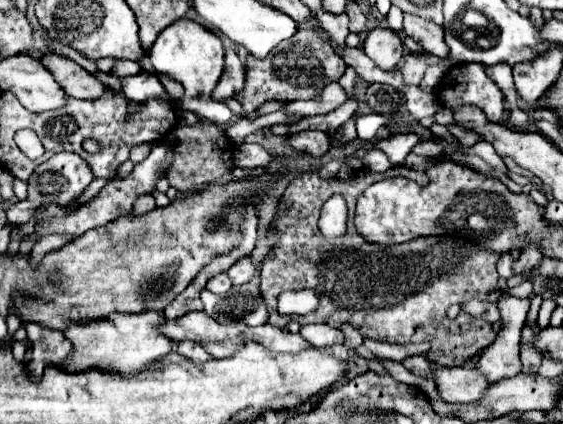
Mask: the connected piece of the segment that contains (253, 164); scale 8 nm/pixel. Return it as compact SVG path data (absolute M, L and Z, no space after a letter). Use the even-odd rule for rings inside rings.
M243 142L237 150L235 150L235 166L243 166L243 168L257 168L257 166L271 166L273 164L273 156L261 148L259 144L247 144Z

